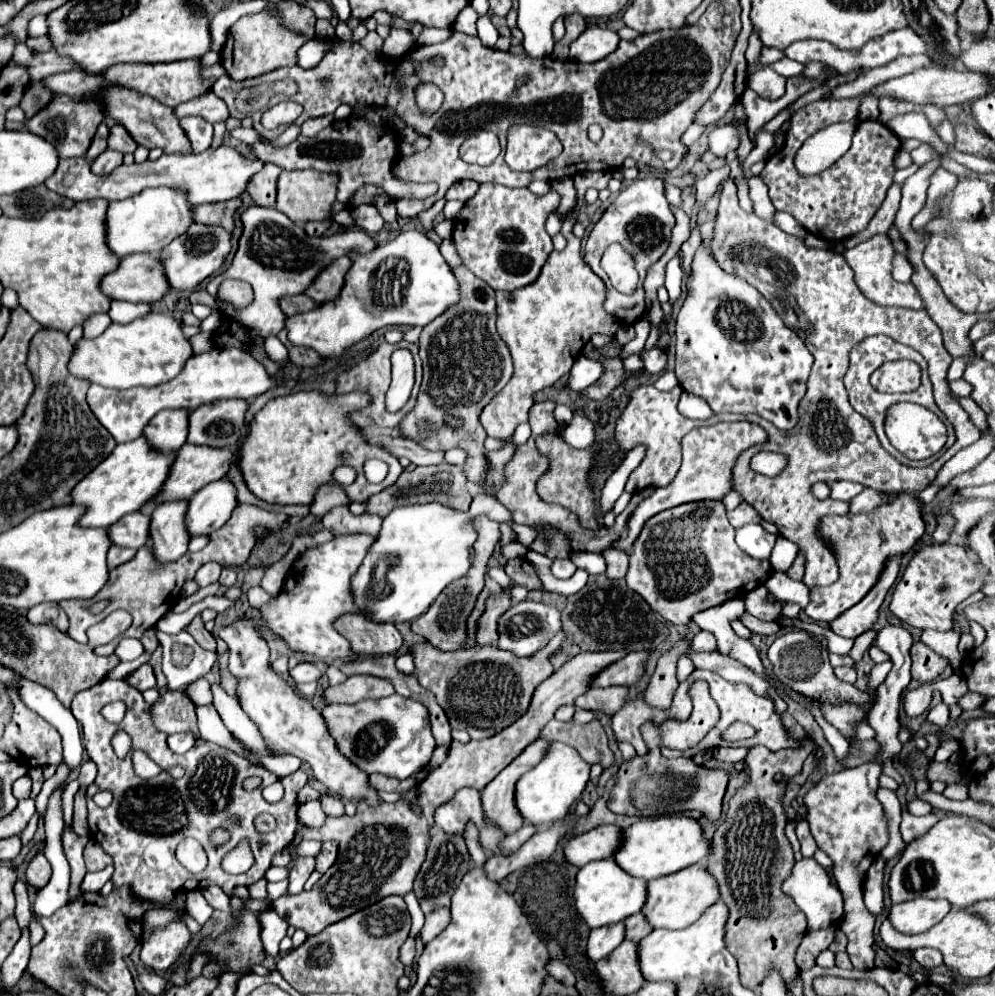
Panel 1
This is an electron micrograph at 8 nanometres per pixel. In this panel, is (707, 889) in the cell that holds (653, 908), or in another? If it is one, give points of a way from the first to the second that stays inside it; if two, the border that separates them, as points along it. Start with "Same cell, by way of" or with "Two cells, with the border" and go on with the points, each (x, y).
Same cell, by way of (681, 903)

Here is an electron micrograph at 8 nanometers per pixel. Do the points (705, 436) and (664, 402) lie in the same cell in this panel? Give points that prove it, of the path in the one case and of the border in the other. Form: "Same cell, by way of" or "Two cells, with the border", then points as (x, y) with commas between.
Two cells, with the border (657, 487), (669, 485), (678, 474), (681, 460), (683, 460), (681, 442), (692, 429), (712, 426), (721, 422), (749, 421)

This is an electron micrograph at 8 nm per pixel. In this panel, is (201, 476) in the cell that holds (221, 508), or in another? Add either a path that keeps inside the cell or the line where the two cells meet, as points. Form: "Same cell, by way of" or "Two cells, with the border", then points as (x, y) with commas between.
Two cells, with the border (187, 500), (200, 491), (200, 489), (206, 487), (208, 483), (224, 478)

